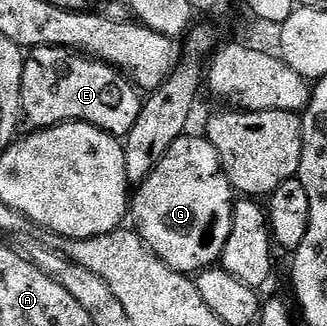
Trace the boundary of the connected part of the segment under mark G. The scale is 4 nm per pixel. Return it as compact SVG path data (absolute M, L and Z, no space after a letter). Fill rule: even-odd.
M186 135L175 139L175 143L171 143L171 147L167 151L167 155L163 155L163 159L151 171L151 175L147 175L147 179L136 186L135 192L131 197L131 221L135 226L135 231L145 240L145 247L155 254L159 259L163 259L163 263L167 263L167 267L171 267L175 271L186 275L196 275L202 269L208 269L216 266L221 260L221 252L223 247L227 247L227 235L231 235L231 223L233 222L233 206L235 204L235 190L233 184L227 179L227 175L221 166L219 155L215 151L215 147L210 143L208 137L198 135Z

